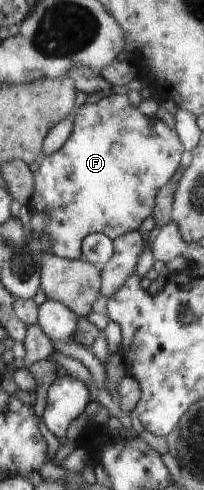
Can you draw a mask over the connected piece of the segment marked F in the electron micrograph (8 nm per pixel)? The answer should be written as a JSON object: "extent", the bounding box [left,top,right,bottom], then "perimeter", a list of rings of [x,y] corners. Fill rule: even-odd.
{"extent":[28,93,183,259],"perimeter":[[[108,93],[107,95],[100,96],[98,98],[90,99],[87,103],[83,104],[73,115],[73,132],[69,136],[69,140],[65,142],[64,146],[55,154],[45,156],[39,169],[34,172],[36,186],[35,192],[32,194],[32,199],[28,203],[28,207],[33,214],[45,212],[47,214],[47,227],[45,230],[46,237],[49,239],[49,248],[53,255],[63,259],[81,259],[82,258],[82,242],[89,236],[89,234],[107,233],[109,240],[113,241],[123,234],[133,232],[141,227],[141,224],[145,222],[149,216],[153,213],[155,207],[155,198],[161,187],[165,186],[173,174],[177,172],[179,168],[179,160],[181,160],[181,154],[183,154],[183,144],[179,142],[175,130],[171,130],[169,126],[165,126],[161,120],[158,120],[156,116],[149,117],[144,116],[139,112],[137,107],[133,107],[127,95],[115,95]]]}

